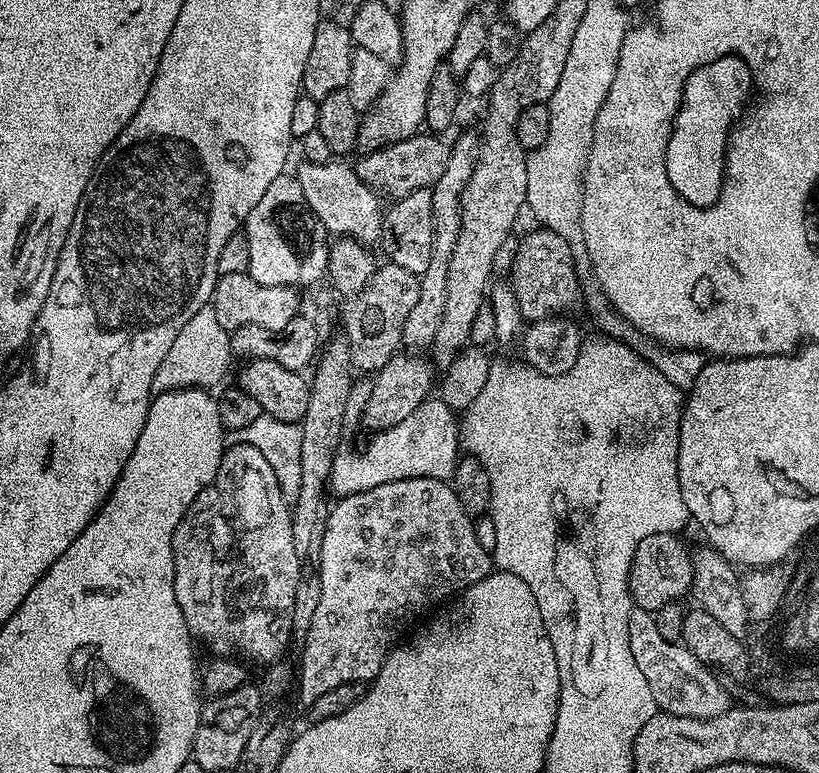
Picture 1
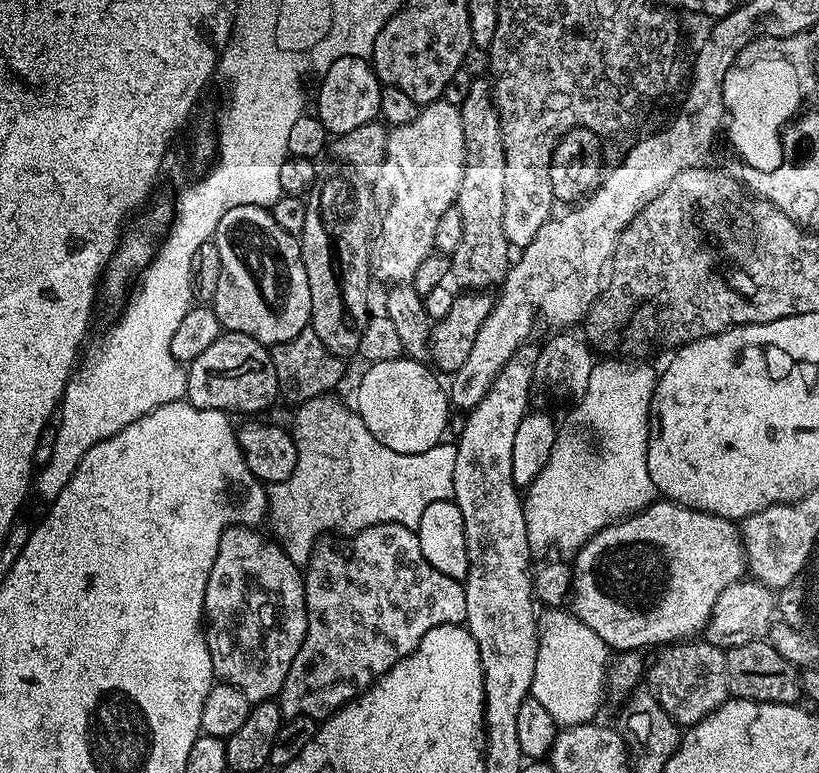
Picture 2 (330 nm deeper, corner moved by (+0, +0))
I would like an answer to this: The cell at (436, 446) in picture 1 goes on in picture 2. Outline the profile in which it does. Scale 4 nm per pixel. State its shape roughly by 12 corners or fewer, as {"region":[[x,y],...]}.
{"region":[[336,394],[297,408],[271,535],[416,528],[452,499],[455,443],[402,454]]}

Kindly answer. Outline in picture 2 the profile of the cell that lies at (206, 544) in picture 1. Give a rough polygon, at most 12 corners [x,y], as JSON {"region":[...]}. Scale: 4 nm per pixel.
{"region":[[226,529],[204,599],[213,673],[279,697],[306,634],[301,569]]}

